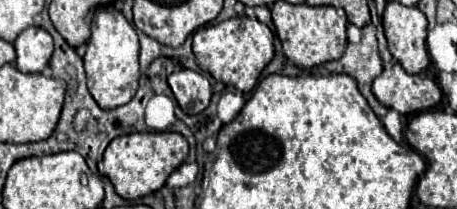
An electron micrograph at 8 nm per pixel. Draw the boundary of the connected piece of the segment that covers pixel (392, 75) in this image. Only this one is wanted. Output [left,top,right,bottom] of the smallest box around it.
[373,64,441,114]

